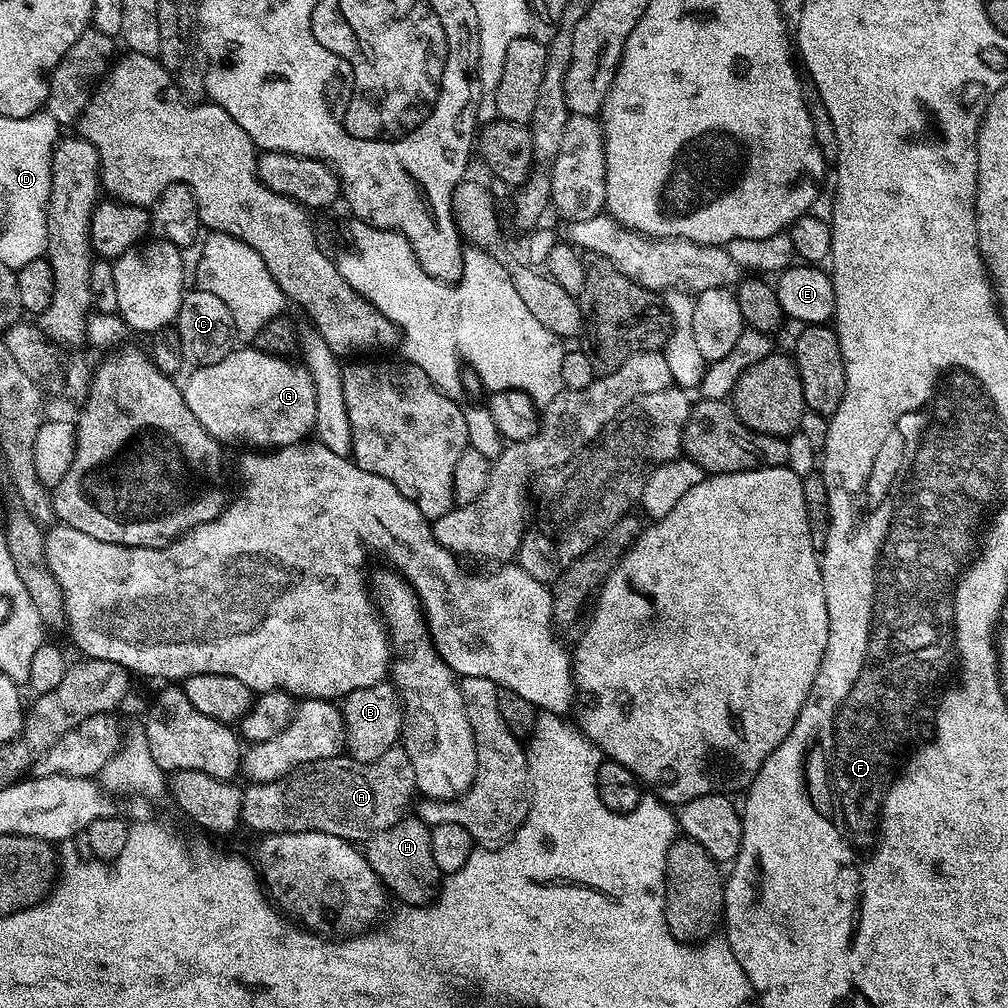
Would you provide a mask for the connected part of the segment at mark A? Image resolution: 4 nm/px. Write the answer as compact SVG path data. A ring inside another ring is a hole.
M397 746L390 750L386 750L386 754L382 754L382 758L367 762L354 762L352 757L347 754L331 756L325 760L315 760L309 764L298 766L293 772L288 772L277 780L262 782L261 784L252 782L247 786L249 788L245 787L243 789L244 797L240 803L240 819L243 827L253 828L254 831L260 832L259 834L275 834L278 832L325 832L326 834L334 834L338 838L342 838L349 842L367 841L368 837L374 835L378 830L386 830L390 826L394 826L394 822L403 820L405 816L409 815L410 805L413 803L412 796L415 797L417 795L414 770L410 766L410 758L406 754L406 750L403 746Z

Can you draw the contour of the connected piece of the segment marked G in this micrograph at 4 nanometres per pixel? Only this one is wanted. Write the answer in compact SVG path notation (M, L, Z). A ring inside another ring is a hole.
M251 346L237 347L222 362L191 369L182 391L194 418L218 442L275 450L299 444L316 427L314 382L303 363L271 356Z

